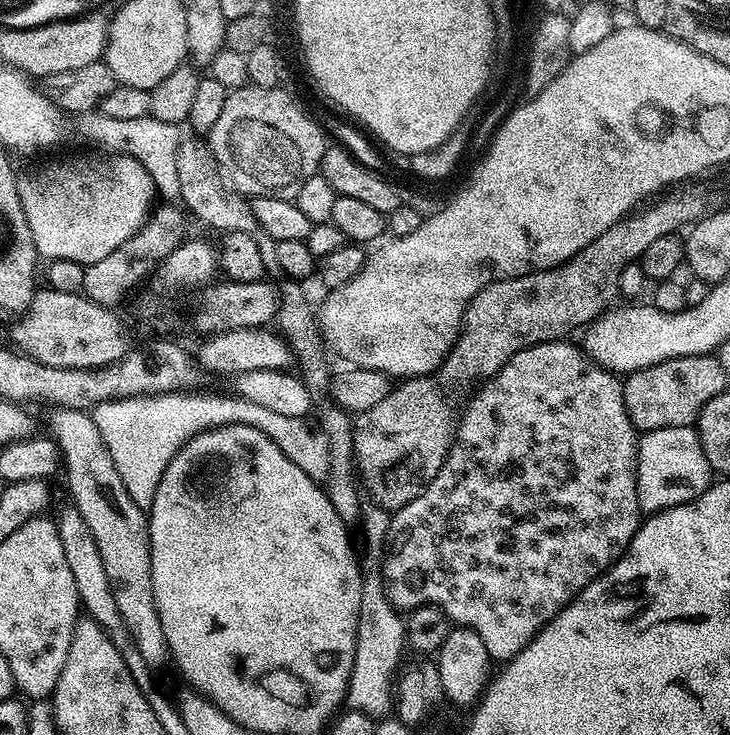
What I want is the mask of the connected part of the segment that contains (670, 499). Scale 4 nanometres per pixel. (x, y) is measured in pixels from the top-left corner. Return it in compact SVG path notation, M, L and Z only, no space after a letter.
M695 427L663 428L653 432L645 432L639 437L636 449L636 489L641 513L661 512L664 508L673 508L685 504L703 494L709 484L713 483L714 473L710 462L706 462L706 454L702 454L700 439Z

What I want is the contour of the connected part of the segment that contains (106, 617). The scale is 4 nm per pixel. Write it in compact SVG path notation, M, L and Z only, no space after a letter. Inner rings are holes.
M66 504L60 514L57 514L56 521L62 550L65 551L66 562L69 563L70 572L74 576L74 584L78 589L80 604L85 615L95 622L121 654L126 668L130 670L130 676L134 678L135 685L139 687L146 702L156 700L156 696L159 696L163 691L157 684L154 684L151 665L142 658L142 654L138 653L136 643L133 642L132 635L122 620L118 604L114 601L112 584L106 575L106 568L102 563L102 556L98 551L90 526L86 524L82 514L78 513L77 508L71 504Z

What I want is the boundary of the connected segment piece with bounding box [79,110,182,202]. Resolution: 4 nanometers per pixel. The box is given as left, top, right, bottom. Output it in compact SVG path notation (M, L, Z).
M101 111L86 112L80 117L80 124L85 138L108 150L108 152L134 158L146 168L157 191L163 199L175 201L180 197L180 185L176 167L176 156L182 139L181 127L176 124L162 122L152 115L142 118L112 118Z

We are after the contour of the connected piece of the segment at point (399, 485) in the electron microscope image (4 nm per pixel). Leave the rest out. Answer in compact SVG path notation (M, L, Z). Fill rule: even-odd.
M431 375L401 379L392 392L386 394L382 402L378 402L378 406L370 406L370 410L355 413L352 421L355 467L363 491L368 491L372 495L369 496L371 501L383 508L404 508L414 498L418 498L425 486L436 477L438 470L442 470L448 451L452 449L458 424L454 416L452 420L452 408L448 405L443 390L432 379Z

